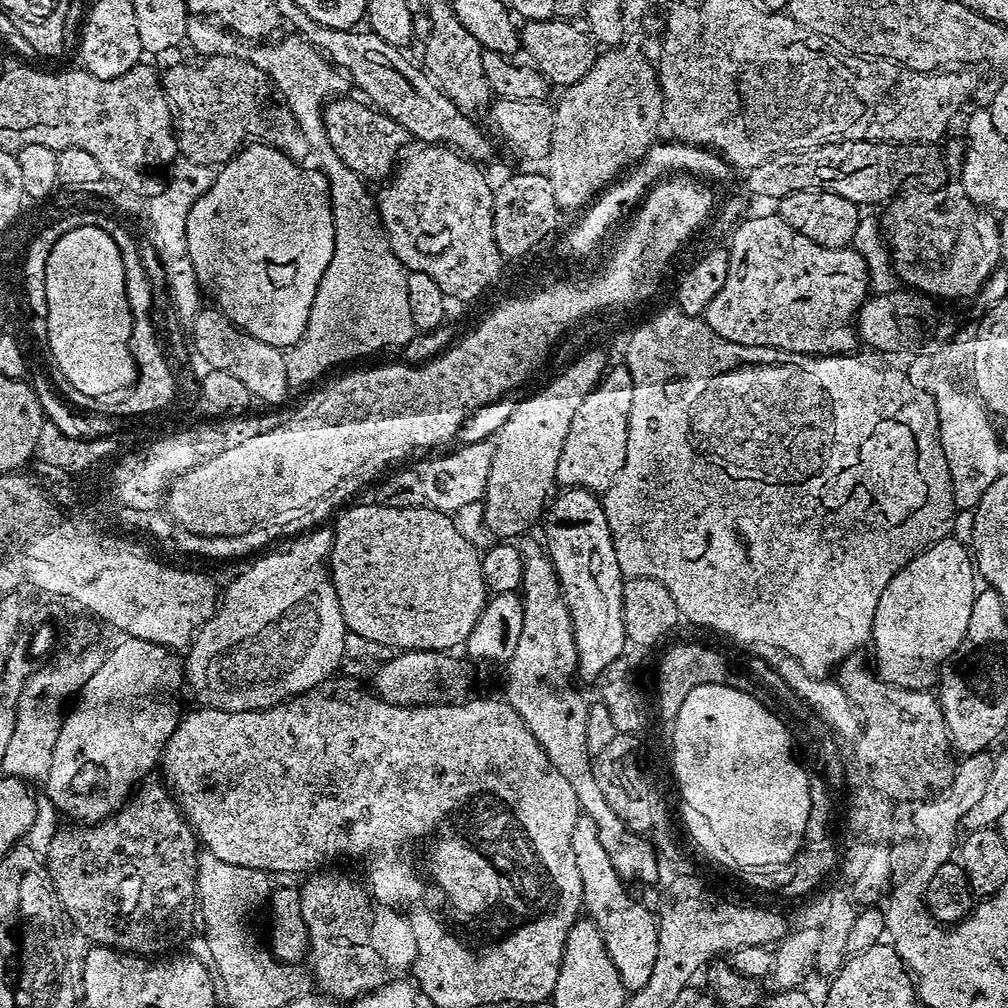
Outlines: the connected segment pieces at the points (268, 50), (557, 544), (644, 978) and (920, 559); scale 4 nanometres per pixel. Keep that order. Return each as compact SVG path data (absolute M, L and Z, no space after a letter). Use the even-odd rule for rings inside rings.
M311 39L280 40L265 43L263 46L252 46L246 52L246 59L258 66L266 75L277 93L284 95L287 111L302 130L309 149L313 153L321 152L326 158L332 156L332 147L328 145L328 135L324 125L324 105L333 98L340 98L350 88L350 80L341 69L337 68L323 52L313 50ZM276 43L277 44L272 44ZM264 47L265 48L260 48ZM308 51L312 52L308 52Z
M566 488L555 493L554 499L547 505L546 511L542 516L544 524L544 536L548 539L546 543L546 555L552 562L552 569L556 571L556 577L560 583L560 595L564 598L564 604L568 608L568 613L572 619L572 634L574 636L574 646L576 647L576 666L575 671L580 672L580 676L584 680L599 681L602 670L606 670L606 666L610 666L610 662L621 659L625 654L624 648L628 644L628 635L626 634L626 626L622 622L622 590L626 577L620 572L618 566L618 554L614 554L614 542L610 534L610 526L606 522L606 514L601 497L595 492L587 492L584 488Z
M579 813L574 820L570 848L579 878L582 879L582 906L587 917L598 926L611 961L622 978L625 991L641 989L649 981L650 974L653 973L654 959L657 958L657 921L653 911L651 914L644 905L626 892L627 887L610 866L609 856L598 842L593 820L584 813Z
M945 538L934 542L924 552L919 552L909 564L902 566L882 598L878 598L878 610L874 610L874 626L870 637L870 648L876 651L875 671L881 680L888 684L897 684L900 688L919 688L921 690L933 683L933 673L955 652L966 634L966 622L970 622L970 610L978 591L978 572L974 567L974 556L971 551L955 538Z

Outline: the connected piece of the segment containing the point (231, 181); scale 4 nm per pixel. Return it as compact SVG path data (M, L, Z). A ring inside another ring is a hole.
M248 142L240 151L217 171L216 181L194 202L190 210L190 218L186 224L186 242L190 246L190 262L194 262L194 274L201 289L213 296L215 307L223 312L228 319L243 328L258 342L266 342L281 350L293 348L304 337L304 331L310 318L310 310L314 306L314 298L318 294L318 286L322 282L322 274L326 274L335 246L335 224L332 217L332 202L329 196L329 177L315 172L312 168L299 168L297 161L287 152L267 142Z

